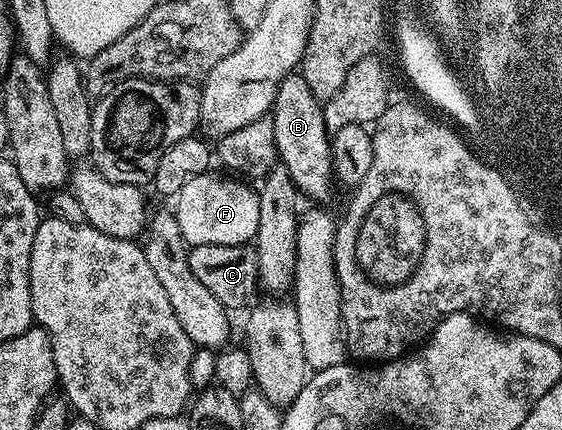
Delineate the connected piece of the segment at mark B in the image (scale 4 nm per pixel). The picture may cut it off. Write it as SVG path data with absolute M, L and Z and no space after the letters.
M299 72L288 76L277 85L277 94L273 97L273 109L271 121L275 132L275 144L277 145L277 157L280 165L287 168L291 180L295 180L298 191L309 198L314 198L314 203L325 204L325 201L333 194L335 179L333 177L333 155L331 153L331 138L325 128L325 112L322 103L311 92L305 78Z

